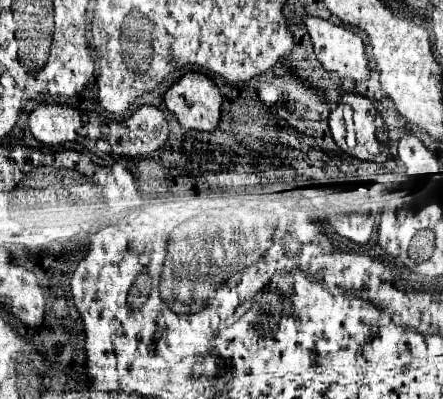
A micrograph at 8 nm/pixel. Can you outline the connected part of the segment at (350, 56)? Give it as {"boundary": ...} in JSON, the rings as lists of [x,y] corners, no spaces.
{"boundary":[[[305,16],[303,24],[309,30],[315,56],[325,70],[337,72],[339,78],[343,78],[343,80],[361,82],[361,80],[369,78],[369,68],[367,68],[367,60],[365,60],[365,44],[361,40],[361,36],[357,36],[355,32],[351,32],[343,26],[337,26],[337,24],[331,24],[327,20],[313,18],[313,16]]]}

